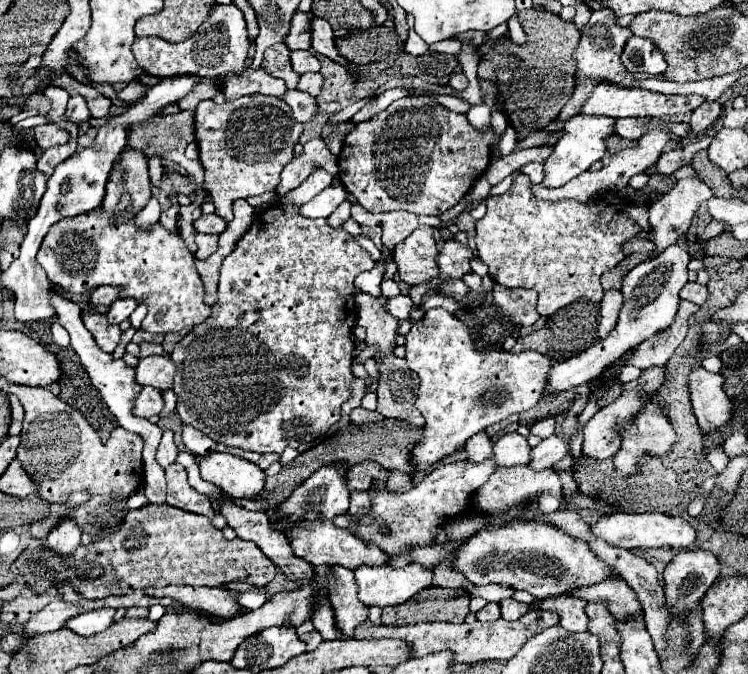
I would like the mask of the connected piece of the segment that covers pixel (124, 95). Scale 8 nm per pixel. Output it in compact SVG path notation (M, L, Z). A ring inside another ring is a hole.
M134 82L118 92L118 98L122 98L122 102L136 102L140 100L140 96L144 96L144 92L148 92L148 86L144 86L142 82Z

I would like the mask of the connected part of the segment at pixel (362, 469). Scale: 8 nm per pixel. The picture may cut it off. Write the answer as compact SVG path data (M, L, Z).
M360 462L350 466L348 470L350 492L382 488L384 482L386 482L386 468L382 468L382 464L378 462Z

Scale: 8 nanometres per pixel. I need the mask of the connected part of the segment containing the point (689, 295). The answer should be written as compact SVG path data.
M688 282L688 284L682 288L680 298L692 300L692 302L696 302L696 304L702 306L702 304L706 302L706 298L708 298L708 290L706 290L706 286L702 286L702 284L698 284L698 282Z

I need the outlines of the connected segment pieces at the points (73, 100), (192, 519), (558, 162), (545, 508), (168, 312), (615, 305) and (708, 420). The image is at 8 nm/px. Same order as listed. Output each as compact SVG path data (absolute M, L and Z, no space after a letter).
M80 94L70 96L66 116L68 116L72 122L76 122L76 124L80 124L80 122L84 122L84 120L90 118L90 112L88 112L88 106L86 106L86 100L84 100Z
M148 504L138 510L130 510L120 528L88 548L78 546L74 556L60 558L44 548L42 540L30 540L28 548L16 558L10 568L16 574L24 574L26 582L42 594L48 586L56 586L60 580L70 580L74 588L90 600L106 596L122 596L146 586L224 586L228 582L268 584L276 576L276 566L264 556L264 552L242 538L226 540L224 534L212 526L208 516L192 514L168 504Z
M586 114L572 116L564 126L564 136L554 146L556 150L550 154L550 158L544 160L544 180L542 180L542 184L548 186L548 188L564 186L568 180L572 180L580 172L588 170L596 160L600 160L604 150L606 150L604 138L608 134L614 134L612 122L614 120L606 118L606 116L586 116Z
M544 494L544 496L538 500L538 512L554 512L554 510L558 510L558 504L560 504L560 500L558 500L556 496Z
M92 210L52 224L36 258L48 272L50 282L68 292L80 294L110 284L122 288L122 298L146 300L148 316L142 322L142 330L146 332L178 332L182 328L194 328L210 316L210 308L202 300L204 286L194 268L194 254L186 248L180 234L172 234L160 224L144 234L134 228L132 220L112 222L110 216Z
M604 292L604 298L600 300L600 326L598 326L598 336L604 338L614 326L616 326L616 320L618 320L618 312L622 308L622 294L620 292Z
M702 366L694 368L688 376L688 392L698 426L704 434L718 432L720 426L726 426L732 416L732 402L722 390L724 378L720 374L708 372Z

